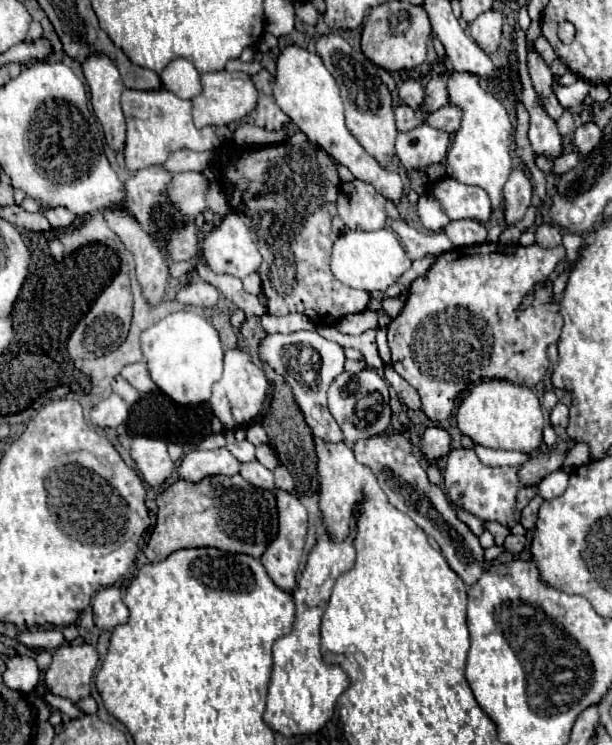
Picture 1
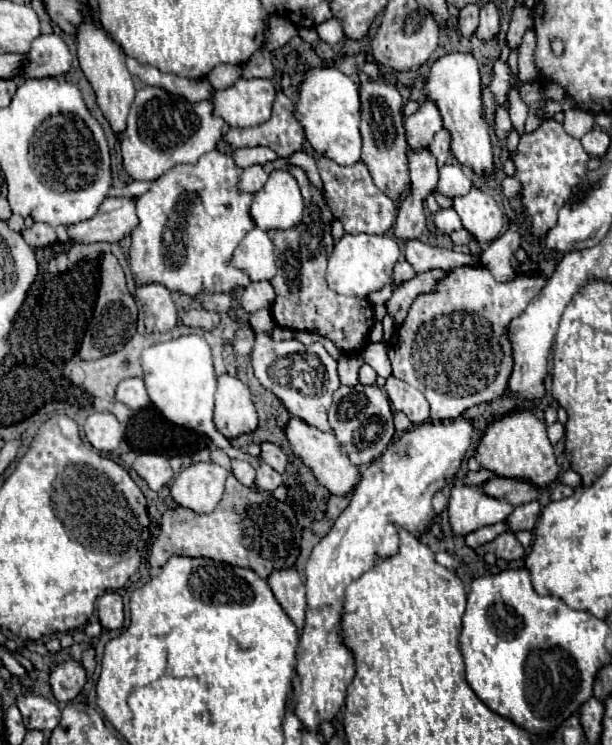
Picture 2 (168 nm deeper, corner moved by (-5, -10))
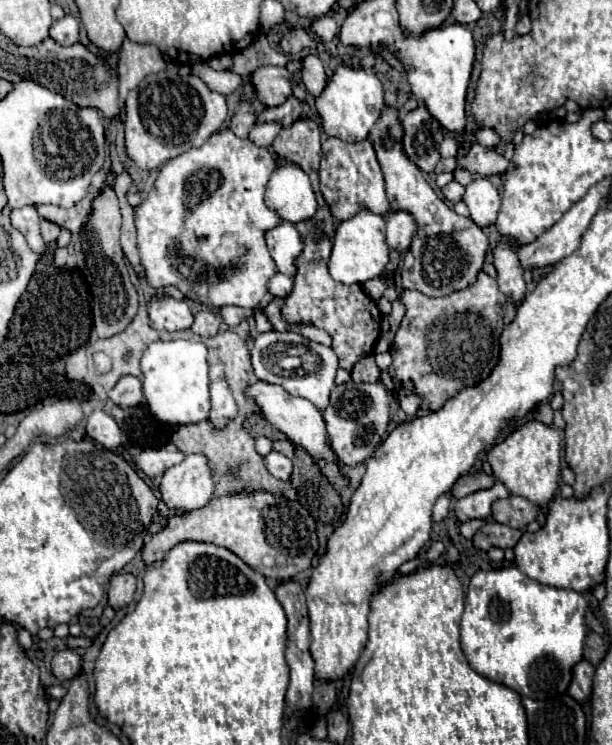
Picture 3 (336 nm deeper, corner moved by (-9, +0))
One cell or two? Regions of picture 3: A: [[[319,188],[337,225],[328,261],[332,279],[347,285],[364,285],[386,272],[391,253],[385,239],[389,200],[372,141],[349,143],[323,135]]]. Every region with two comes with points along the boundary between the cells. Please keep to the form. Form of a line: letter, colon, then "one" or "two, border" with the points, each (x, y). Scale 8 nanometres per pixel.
A: two, border (385, 218), (371, 210), (360, 209), (354, 215), (336, 222)

